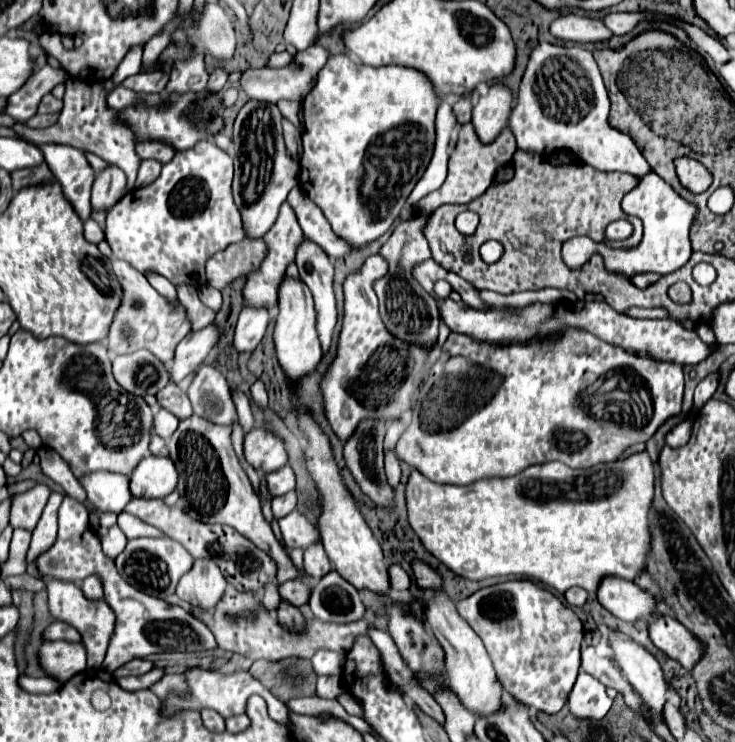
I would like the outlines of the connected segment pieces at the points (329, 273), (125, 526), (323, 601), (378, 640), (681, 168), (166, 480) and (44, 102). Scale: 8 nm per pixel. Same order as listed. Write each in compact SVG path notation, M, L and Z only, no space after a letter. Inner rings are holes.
M304 240L296 252L296 266L300 270L302 282L310 288L314 298L314 308L318 312L316 330L320 338L322 352L326 354L332 344L332 332L336 326L336 298L332 290L334 268L328 256L314 242Z
M126 512L118 514L118 526L120 526L120 530L126 534L128 540L140 538L140 536L162 536L162 532L154 530L154 526L144 524L142 520L138 520L136 516L126 514Z
M330 570L312 588L310 609L318 620L348 624L364 618L364 606L358 590L350 586L336 570Z
M370 630L368 636L378 646L380 654L382 654L382 662L386 666L386 672L388 672L392 684L398 690L402 690L404 696L408 696L424 714L428 714L436 722L444 724L444 714L442 714L442 710L438 710L438 702L434 702L434 698L428 696L428 692L422 690L422 686L418 686L418 682L414 682L414 674L410 674L410 670L404 666L400 652L396 650L394 642L386 636L386 632Z
M677 158L674 164L680 183L688 190L704 192L710 186L710 172L702 164L690 158Z
M146 456L130 478L130 492L142 498L166 498L178 484L178 472L170 456Z
M46 94L38 104L38 114L42 112L58 112L62 110L62 100L56 100L52 94Z

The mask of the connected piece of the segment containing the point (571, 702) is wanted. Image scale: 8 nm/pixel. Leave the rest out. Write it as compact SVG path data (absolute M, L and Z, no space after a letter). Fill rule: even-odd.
M580 672L568 696L568 706L578 718L600 720L610 710L612 698L608 698L604 684L600 684L594 676Z

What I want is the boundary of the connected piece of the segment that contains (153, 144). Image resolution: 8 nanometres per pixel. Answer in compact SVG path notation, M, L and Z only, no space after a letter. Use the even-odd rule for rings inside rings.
M144 140L142 144L138 144L140 158L172 158L174 152L174 146L162 140Z

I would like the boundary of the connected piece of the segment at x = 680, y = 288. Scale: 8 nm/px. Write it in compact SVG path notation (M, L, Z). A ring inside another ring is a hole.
M676 284L674 288L668 290L668 294L670 294L670 298L672 298L674 302L678 302L678 304L686 304L686 302L690 300L690 296L692 296L692 292L690 292L690 288L688 288L686 284Z

